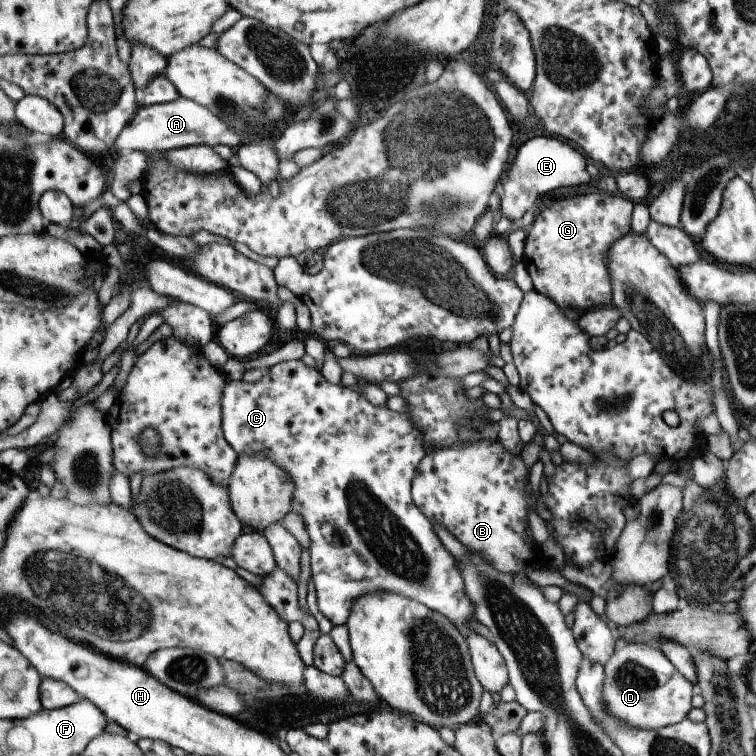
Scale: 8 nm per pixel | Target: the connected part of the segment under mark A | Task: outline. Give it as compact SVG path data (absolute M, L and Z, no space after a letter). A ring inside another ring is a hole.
M181 97L177 102L141 106L133 121L113 144L113 148L120 153L139 150L154 154L197 145L227 145L238 149L242 144L241 130L235 130L229 122L219 120L219 116L213 114L209 108L193 102L190 98Z

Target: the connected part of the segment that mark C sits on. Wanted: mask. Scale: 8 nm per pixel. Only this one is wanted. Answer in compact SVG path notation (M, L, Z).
M301 358L282 361L273 365L259 382L250 383L245 382L243 379L229 382L223 390L223 430L226 439L238 451L239 456L265 454L291 476L293 484L295 484L295 498L293 498L291 512L299 514L305 522L310 537L308 552L310 554L311 575L316 590L317 605L320 612L330 621L332 626L346 626L349 618L351 618L351 610L353 610L353 606L359 598L363 598L371 592L395 592L395 594L401 594L405 598L417 600L417 602L429 606L431 610L447 616L457 628L461 626L465 637L477 634L468 626L468 621L471 619L477 621L477 616L475 616L475 606L473 606L471 598L467 596L465 578L459 570L459 559L447 550L443 541L439 538L439 534L435 532L430 518L423 514L413 498L413 478L419 470L419 464L423 462L423 458L428 453L425 452L423 434L413 424L411 416L408 416L407 413L395 412L387 406L373 406L363 394L357 394L357 392L351 391L351 388L329 382L323 376L322 371L317 371L315 367L305 364Z

